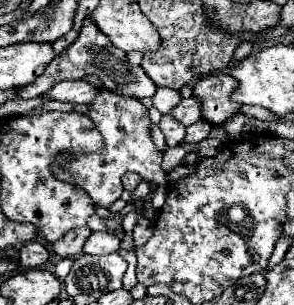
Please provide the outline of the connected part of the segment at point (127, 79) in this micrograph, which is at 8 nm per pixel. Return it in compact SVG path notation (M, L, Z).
M87 17L77 41L69 49L65 49L59 57L55 57L49 63L49 67L45 69L45 73L35 83L20 88L18 96L22 99L39 97L39 95L47 93L57 81L81 79L83 75L97 75L103 81L103 87L107 91L123 95L123 97L135 97L135 99L153 97L155 89L157 89L157 85L147 77L147 73L143 73L143 69L133 69L131 63L127 61L127 55L121 49L115 49L111 45L111 41L103 33L99 33L97 25Z

